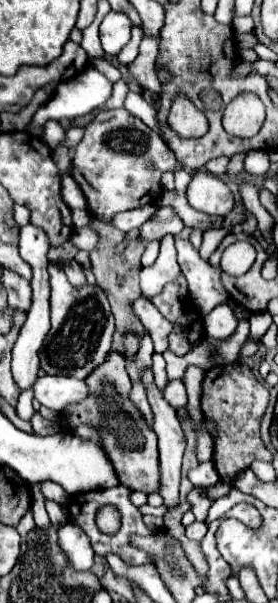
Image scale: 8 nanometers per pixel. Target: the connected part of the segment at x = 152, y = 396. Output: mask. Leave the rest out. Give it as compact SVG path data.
M151 367L141 369L139 383L143 383L143 387L145 387L145 391L147 391L147 399L149 399L149 405L151 405L151 409L153 409L153 431L155 431L157 437L159 437L161 485L159 485L159 491L157 491L157 493L163 497L167 509L175 509L175 507L179 507L179 481L181 481L181 459L183 459L183 453L185 453L185 435L183 435L181 423L179 423L179 419L177 419L177 415L175 415L175 409L165 401L163 391L155 385Z

